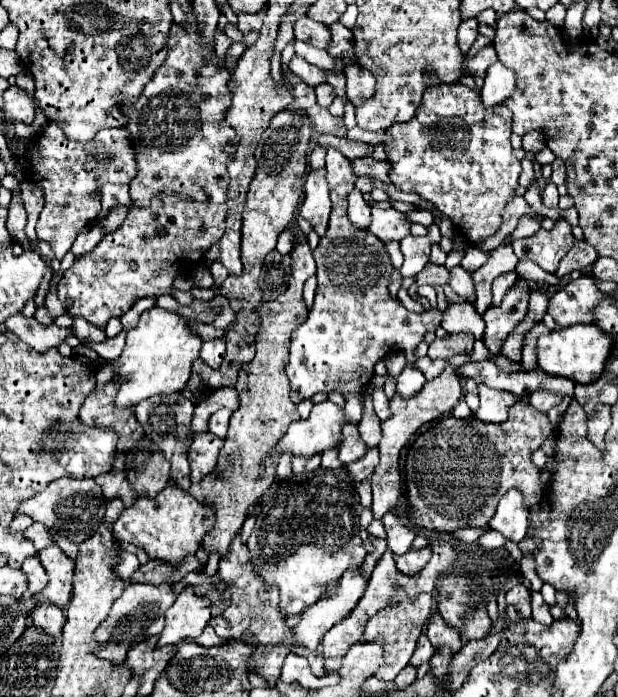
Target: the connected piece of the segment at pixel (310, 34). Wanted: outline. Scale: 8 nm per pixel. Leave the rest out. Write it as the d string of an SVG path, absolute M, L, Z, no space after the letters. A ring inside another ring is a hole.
M304 15L294 23L294 37L304 41L304 43L310 43L314 47L326 49L328 41L330 41L330 31L328 31L328 27L324 23L312 21L310 17Z

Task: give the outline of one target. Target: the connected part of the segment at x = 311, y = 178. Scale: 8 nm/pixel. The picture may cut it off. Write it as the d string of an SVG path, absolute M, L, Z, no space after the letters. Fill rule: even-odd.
M312 169L304 183L304 203L300 205L300 215L310 221L312 229L324 237L328 229L328 217L330 217L330 195L328 195L328 183L326 183L326 171L324 169Z

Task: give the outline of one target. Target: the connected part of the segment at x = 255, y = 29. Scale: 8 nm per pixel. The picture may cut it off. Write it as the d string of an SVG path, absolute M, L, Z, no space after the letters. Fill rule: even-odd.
M266 7L260 9L258 13L252 13L252 15L238 15L238 29L244 33L242 41L246 43L246 47L256 43L264 15L266 15Z

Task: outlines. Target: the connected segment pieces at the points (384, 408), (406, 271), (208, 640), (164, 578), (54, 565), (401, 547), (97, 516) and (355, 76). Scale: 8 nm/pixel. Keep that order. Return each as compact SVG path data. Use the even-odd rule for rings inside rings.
M374 389L372 391L372 403L374 403L374 411L380 419L386 419L390 417L390 409L388 409L388 399L384 395L382 389Z
M430 225L428 233L424 237L414 237L414 235L406 235L400 241L400 249L404 255L404 265L400 267L402 277L416 277L416 273L420 273L430 257L430 247L434 243L440 243L440 229L438 225Z
M208 625L208 627L204 629L204 633L194 639L193 642L198 643L198 645L206 645L206 647L212 647L212 645L222 645L222 639L218 639L218 635L214 633L214 629L212 629L210 625Z
M190 555L190 559L186 559L186 563L182 563L182 567L178 567L178 571L174 571L174 567L164 567L164 563L148 561L146 565L140 565L126 583L148 583L148 585L178 583L190 571L198 571L198 569L200 569L200 563L198 563L196 555Z
M56 545L46 547L38 553L38 559L48 573L48 585L44 591L34 593L28 599L18 599L20 611L24 611L28 615L34 611L34 607L42 605L42 603L52 603L52 605L64 609L70 603L70 595L72 595L74 563L62 553L62 549Z
M390 511L382 517L384 529L388 533L388 549L392 553L406 553L414 541L414 537L418 535L418 531L414 527L404 525L404 521L400 519L400 515L396 511Z
M72 477L52 481L44 491L22 501L18 507L18 513L32 517L32 521L46 525L50 531L70 539L76 545L80 545L90 535L94 535L94 531L98 531L98 527L104 521L104 511L106 511L104 495L102 489L94 483L94 479L72 479Z
M349 65L344 69L346 77L346 95L349 101L357 107L374 94L376 81L365 68Z

